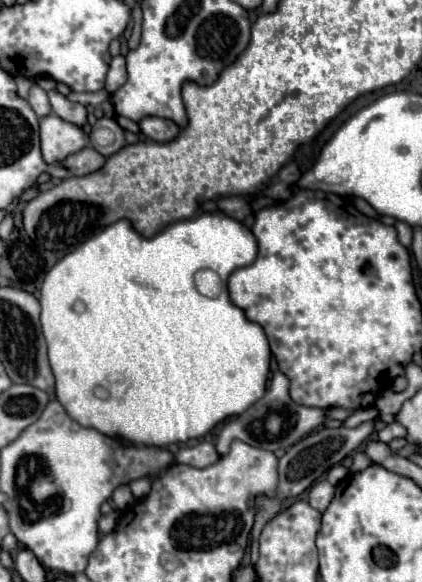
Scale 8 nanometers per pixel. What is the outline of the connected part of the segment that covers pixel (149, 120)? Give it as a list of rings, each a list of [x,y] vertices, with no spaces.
[[[147,116],[147,118],[139,120],[139,128],[147,138],[151,138],[155,142],[169,142],[179,132],[179,126],[173,120],[157,118],[157,116]]]

